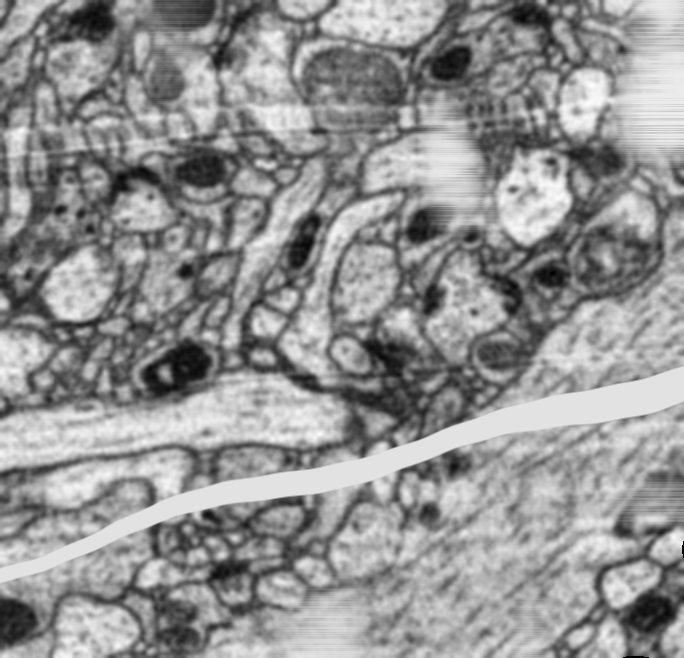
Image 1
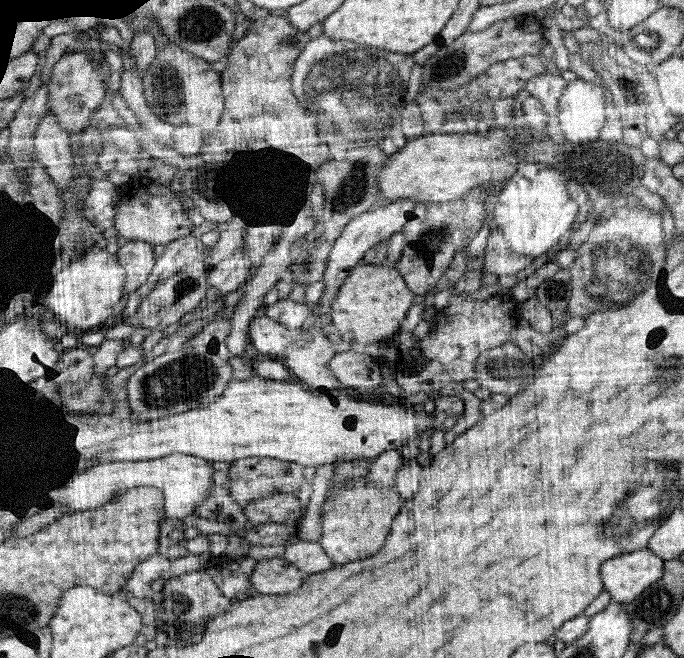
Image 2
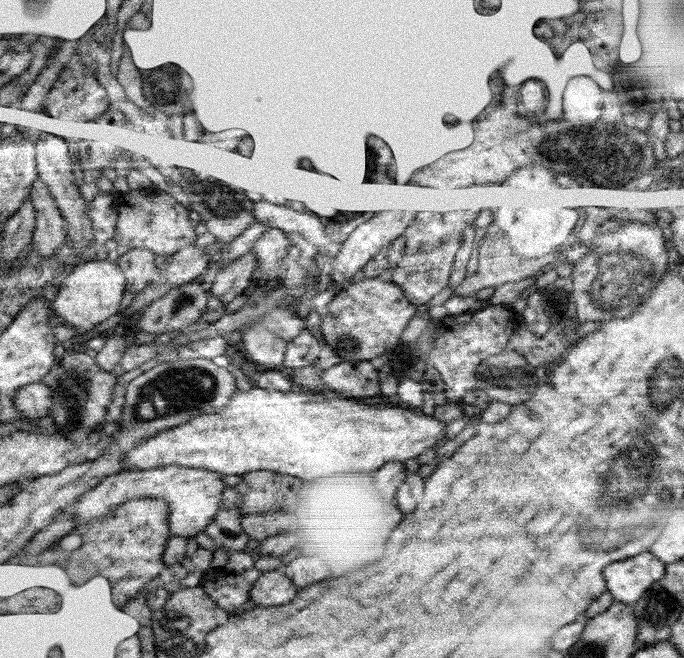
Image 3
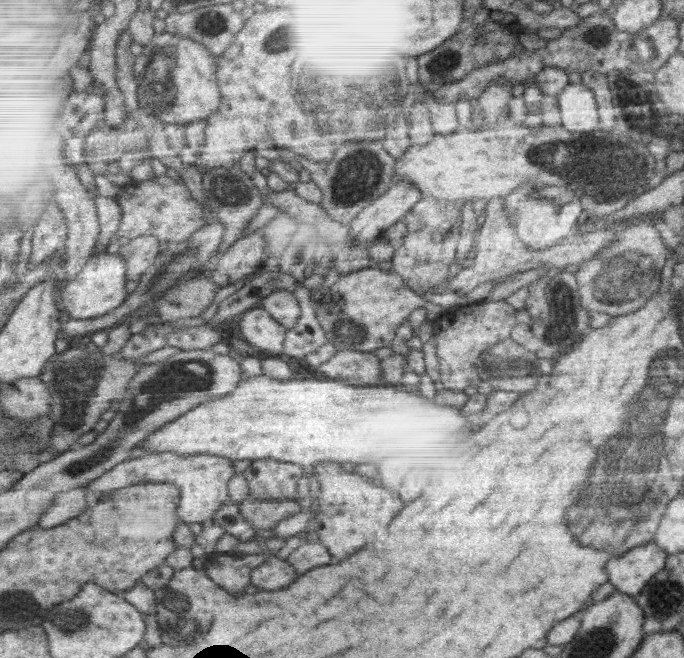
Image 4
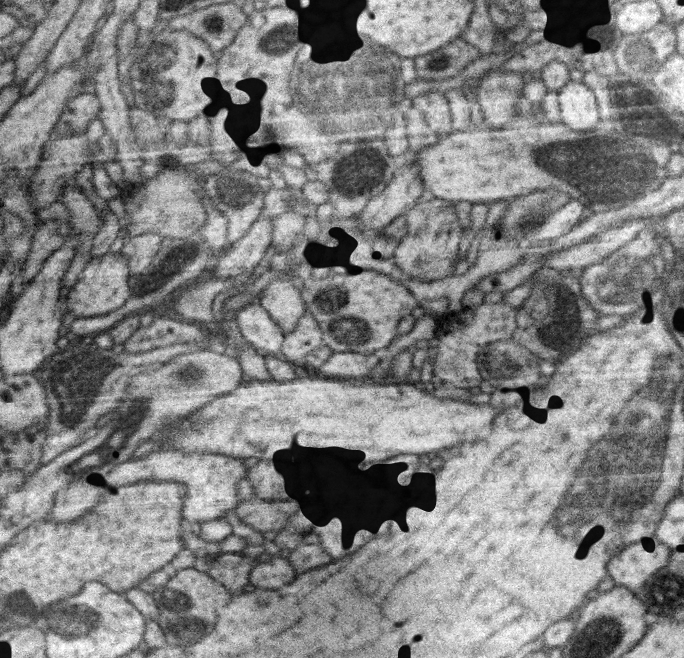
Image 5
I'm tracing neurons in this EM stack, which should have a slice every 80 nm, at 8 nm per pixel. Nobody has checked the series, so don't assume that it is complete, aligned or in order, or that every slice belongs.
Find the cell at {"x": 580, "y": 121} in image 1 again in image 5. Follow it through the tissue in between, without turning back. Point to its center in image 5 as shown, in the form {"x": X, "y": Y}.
{"x": 579, "y": 110}

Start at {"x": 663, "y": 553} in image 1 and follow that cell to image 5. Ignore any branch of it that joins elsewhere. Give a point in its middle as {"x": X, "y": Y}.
{"x": 683, "y": 523}

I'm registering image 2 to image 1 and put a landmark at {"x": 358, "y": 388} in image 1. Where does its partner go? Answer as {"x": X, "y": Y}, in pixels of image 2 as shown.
{"x": 361, "y": 399}

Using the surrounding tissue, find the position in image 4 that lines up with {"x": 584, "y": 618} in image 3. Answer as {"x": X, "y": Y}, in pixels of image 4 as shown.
{"x": 585, "y": 613}

